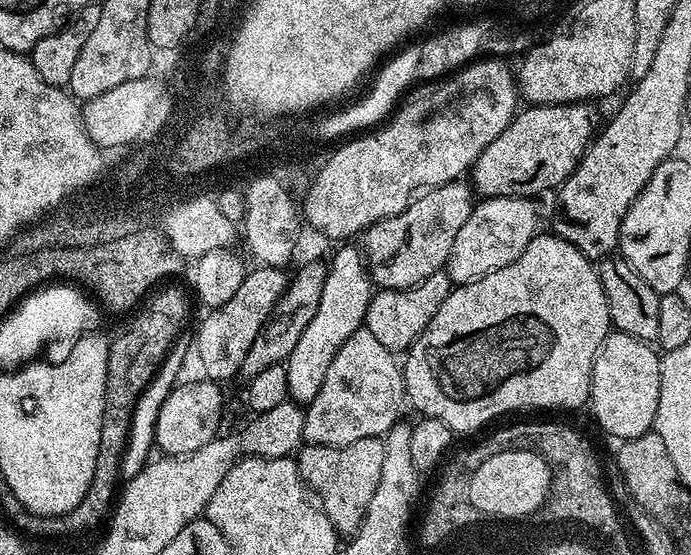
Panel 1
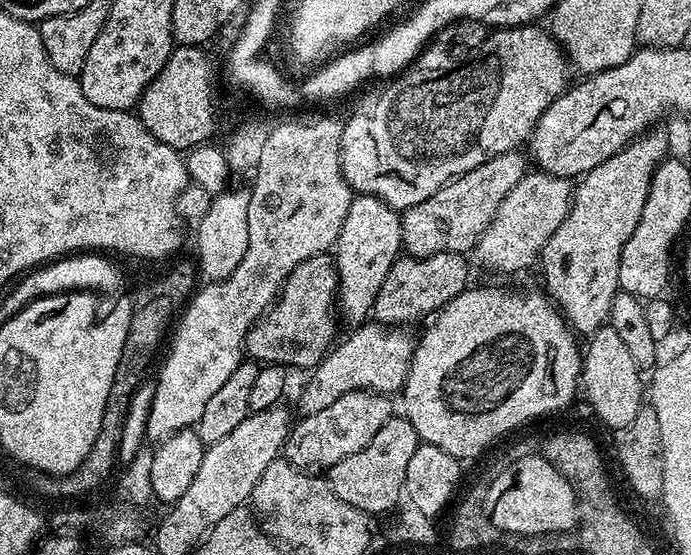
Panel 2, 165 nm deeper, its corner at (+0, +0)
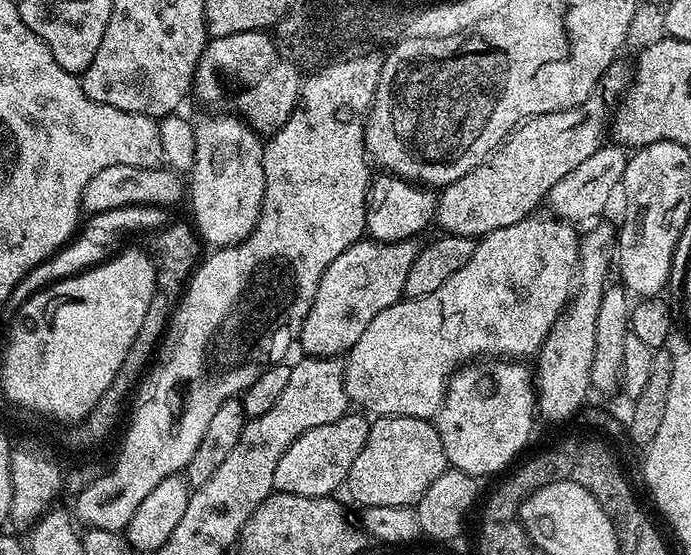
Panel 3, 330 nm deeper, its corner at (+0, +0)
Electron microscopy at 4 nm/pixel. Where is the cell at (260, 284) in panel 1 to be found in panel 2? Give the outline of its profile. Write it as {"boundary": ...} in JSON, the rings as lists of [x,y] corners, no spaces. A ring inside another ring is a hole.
{"boundary":[[[328,254],[311,256],[306,258],[286,278],[286,282],[280,288],[280,295],[276,303],[252,325],[244,338],[245,353],[251,359],[264,364],[279,364],[285,369],[304,368],[311,370],[328,355],[333,347],[332,340],[332,312],[334,316],[334,305],[338,300],[338,281],[336,278],[336,265],[333,257]]]}

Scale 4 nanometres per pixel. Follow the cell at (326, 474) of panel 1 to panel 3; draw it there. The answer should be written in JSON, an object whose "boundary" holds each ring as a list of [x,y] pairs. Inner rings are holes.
{"boundary":[[[378,416],[368,425],[366,446],[350,466],[346,489],[361,509],[374,506],[415,505],[426,494],[430,482],[449,467],[448,459],[432,420],[409,416]]]}

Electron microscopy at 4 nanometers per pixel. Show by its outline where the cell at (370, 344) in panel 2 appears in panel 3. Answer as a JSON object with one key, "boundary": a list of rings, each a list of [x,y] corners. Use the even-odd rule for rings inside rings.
{"boundary":[[[533,214],[522,222],[514,222],[514,226],[502,226],[490,234],[479,237],[476,240],[476,249],[470,262],[466,262],[466,266],[462,266],[462,270],[458,270],[458,274],[450,274],[450,278],[446,278],[446,282],[442,282],[442,286],[438,286],[438,290],[432,291],[431,294],[401,298],[394,306],[382,310],[382,314],[378,314],[378,318],[374,318],[374,322],[370,322],[370,326],[366,326],[362,338],[358,338],[358,342],[354,342],[354,346],[346,353],[346,359],[343,361],[344,389],[349,401],[355,407],[356,404],[360,407],[357,409],[363,410],[373,417],[409,416],[410,418],[432,420],[442,406],[444,395],[448,389],[448,380],[452,377],[452,373],[463,364],[475,361],[477,358],[528,358],[524,356],[532,358],[539,353],[544,339],[554,326],[554,322],[567,308],[569,300],[572,299],[574,285],[578,280],[580,262],[580,236],[572,229],[575,227],[551,214],[540,215]]]}

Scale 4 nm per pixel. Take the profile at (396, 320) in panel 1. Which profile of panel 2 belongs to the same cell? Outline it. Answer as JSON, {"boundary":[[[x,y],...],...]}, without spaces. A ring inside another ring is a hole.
{"boundary":[[[438,252],[421,257],[401,255],[390,266],[382,290],[378,290],[378,298],[372,307],[375,319],[389,326],[412,326],[408,324],[439,312],[469,287],[467,259],[469,257],[463,252]]]}

